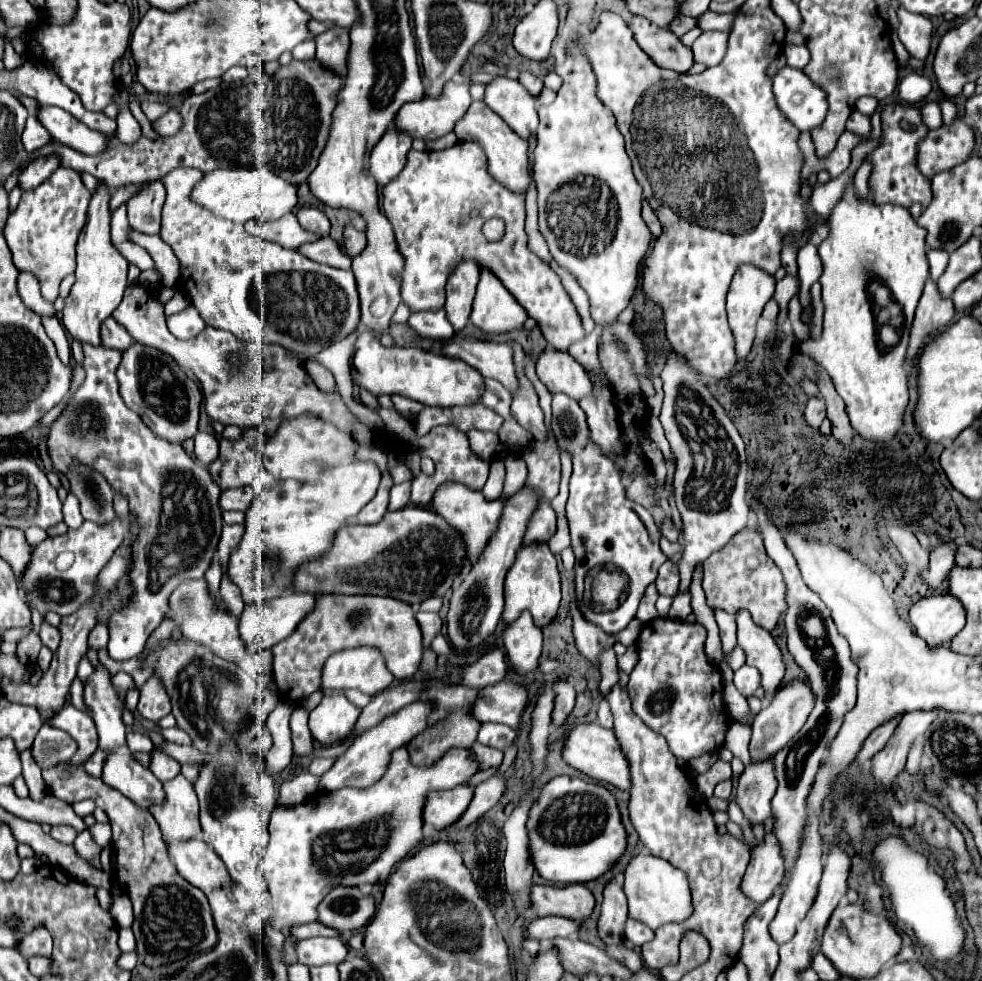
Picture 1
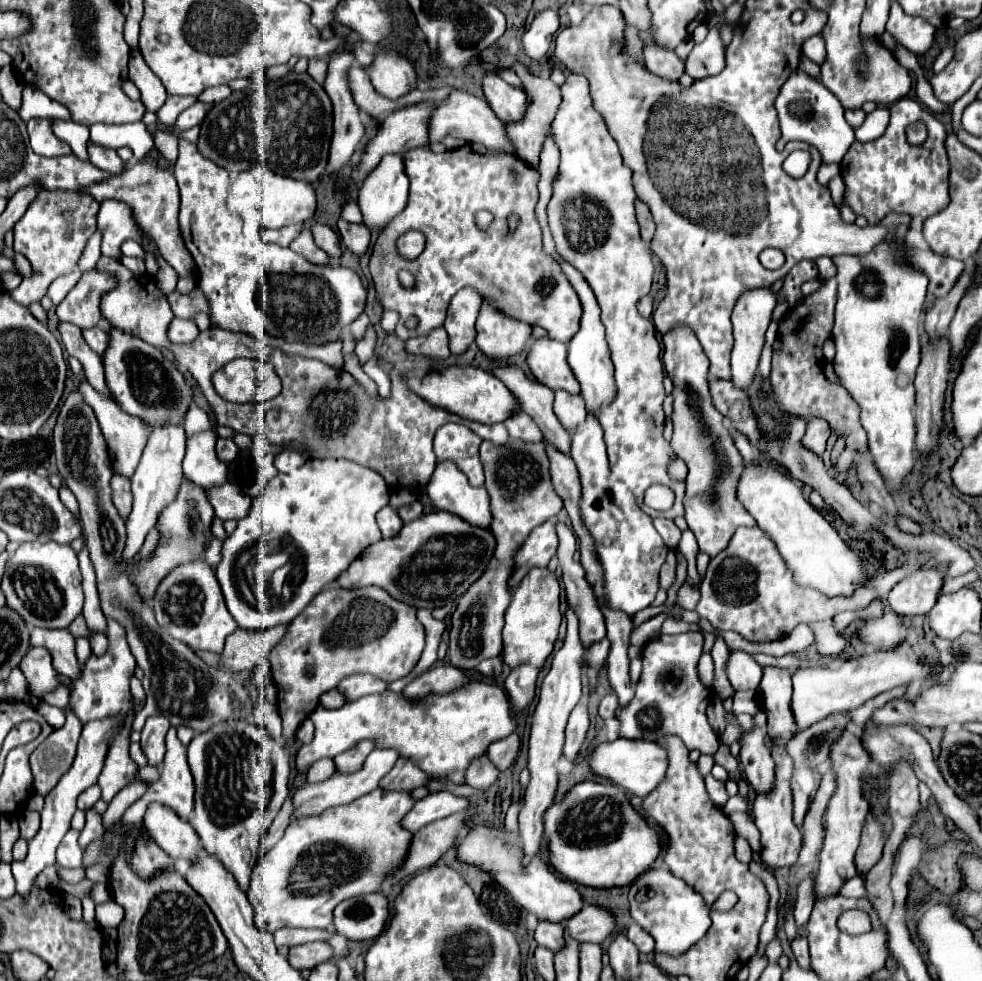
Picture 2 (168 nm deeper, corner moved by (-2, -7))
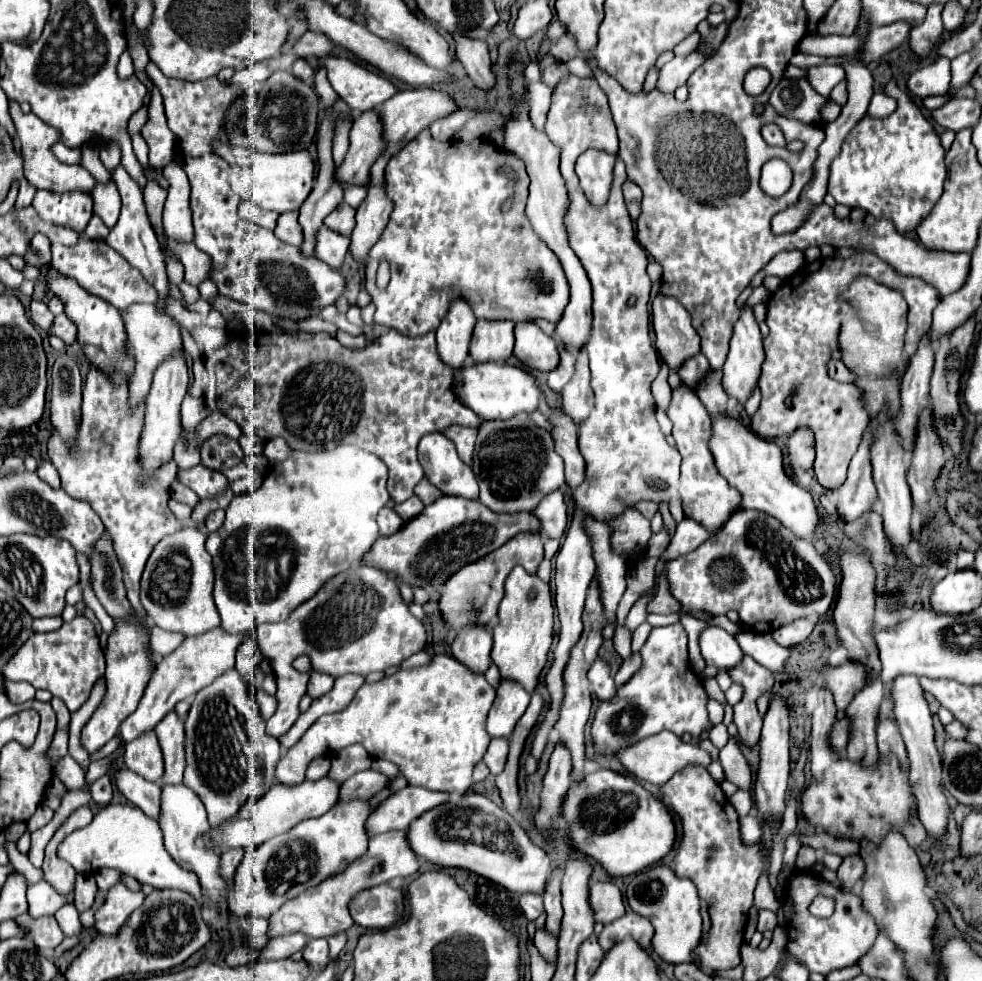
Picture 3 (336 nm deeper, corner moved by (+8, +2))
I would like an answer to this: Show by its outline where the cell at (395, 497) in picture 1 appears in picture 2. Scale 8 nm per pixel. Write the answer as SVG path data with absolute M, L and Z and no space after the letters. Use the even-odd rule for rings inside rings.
M413 501L413 503L405 505L405 507L399 507L399 509L397 509L397 513L399 513L399 517L407 523L407 521L417 519L417 517L423 513L423 505L421 505L419 501Z

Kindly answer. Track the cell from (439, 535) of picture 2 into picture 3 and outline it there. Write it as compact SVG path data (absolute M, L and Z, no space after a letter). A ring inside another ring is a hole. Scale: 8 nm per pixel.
M441 496L427 506L413 522L407 522L393 536L381 536L373 544L373 550L365 554L363 562L395 572L397 578L409 586L425 586L429 590L439 588L461 566L497 550L519 532L539 532L541 522L533 512L493 512L479 500L467 500L459 496Z

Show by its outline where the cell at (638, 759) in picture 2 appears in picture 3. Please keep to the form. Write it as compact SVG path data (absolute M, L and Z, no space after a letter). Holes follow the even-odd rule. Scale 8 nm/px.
M661 732L653 738L645 738L645 742L637 742L637 746L631 746L629 750L621 750L619 754L621 762L629 772L633 772L637 778L653 782L653 784L665 784L675 772L687 768L687 766L709 766L713 762L711 754L701 750L695 742L683 742L673 732Z

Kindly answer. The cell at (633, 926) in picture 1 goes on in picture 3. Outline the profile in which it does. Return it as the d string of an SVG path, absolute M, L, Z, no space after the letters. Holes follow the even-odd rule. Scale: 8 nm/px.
M629 910L625 916L613 920L611 924L607 924L603 928L603 932L599 934L599 944L609 950L615 942L623 940L623 938L633 938L637 940L645 950L651 948L651 938L653 938L653 926L649 922L649 918Z

